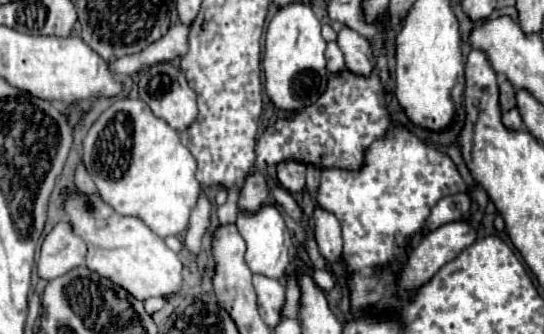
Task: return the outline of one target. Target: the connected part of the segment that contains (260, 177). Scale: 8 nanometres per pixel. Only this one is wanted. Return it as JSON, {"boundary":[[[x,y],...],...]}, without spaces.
{"boundary":[[[256,171],[248,177],[238,205],[240,205],[240,209],[256,209],[256,205],[260,205],[260,201],[270,201],[264,171]]]}

